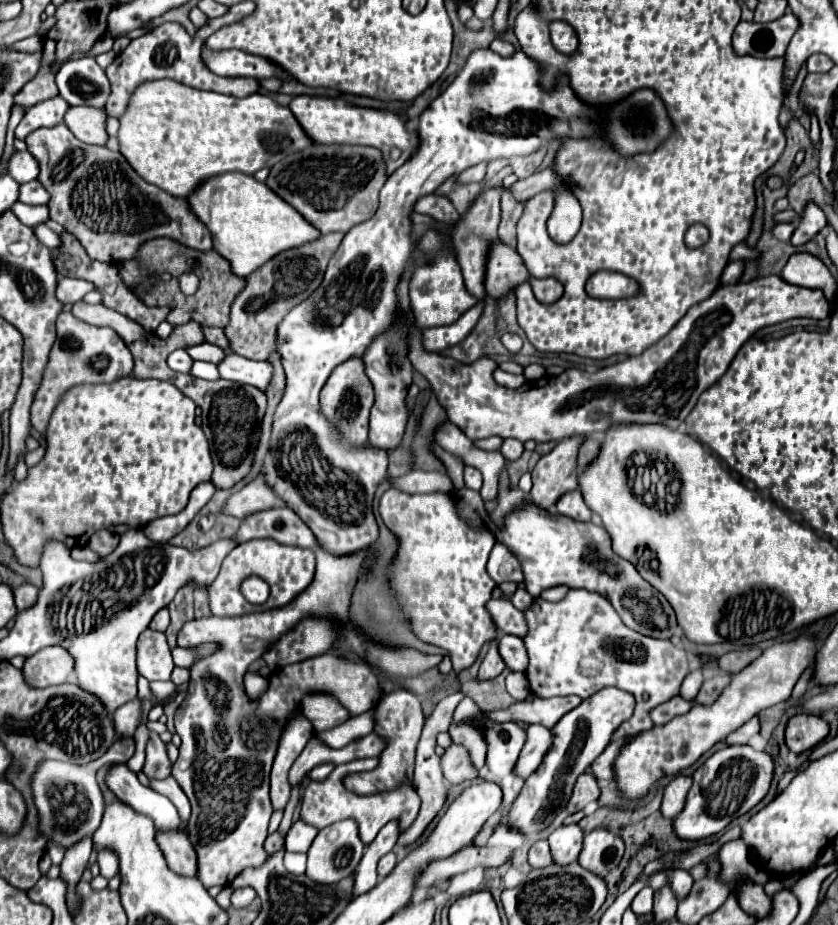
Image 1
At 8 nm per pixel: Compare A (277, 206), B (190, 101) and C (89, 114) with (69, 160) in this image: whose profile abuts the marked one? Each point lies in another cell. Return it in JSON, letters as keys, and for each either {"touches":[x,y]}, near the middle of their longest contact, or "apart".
{"A":{"touches":[199,222]},"B":{"touches":[146,180]},"C":{"touches":[78,138]}}

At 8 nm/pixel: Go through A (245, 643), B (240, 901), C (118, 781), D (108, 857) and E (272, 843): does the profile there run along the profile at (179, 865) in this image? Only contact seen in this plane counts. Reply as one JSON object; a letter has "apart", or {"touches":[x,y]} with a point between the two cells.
{"A":{"touches":[194,849]},"B":"apart","C":{"touches":[171,829]},"D":"apart","E":"apart"}

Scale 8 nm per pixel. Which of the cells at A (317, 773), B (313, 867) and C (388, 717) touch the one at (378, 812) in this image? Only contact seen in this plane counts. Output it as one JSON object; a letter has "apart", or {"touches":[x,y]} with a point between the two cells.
{"A":{"touches":[324,778]},"B":{"touches":[344,820]},"C":{"touches":[371,793]}}

